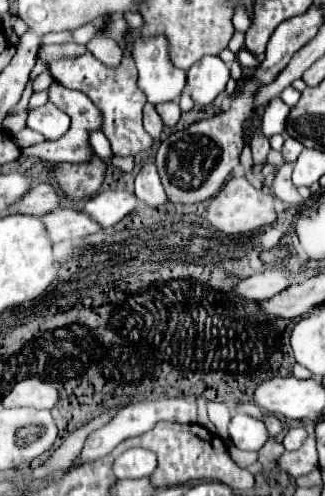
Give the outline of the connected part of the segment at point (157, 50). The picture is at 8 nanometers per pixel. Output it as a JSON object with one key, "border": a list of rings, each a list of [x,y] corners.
{"border":[[[164,34],[158,36],[150,36],[150,38],[136,38],[130,46],[132,50],[128,50],[128,54],[132,56],[132,60],[136,62],[138,74],[140,74],[140,88],[144,90],[144,94],[148,96],[148,102],[152,104],[160,104],[160,102],[170,102],[176,100],[186,84],[186,72],[182,68],[176,68],[170,60],[170,52],[168,52],[168,38]]]}

